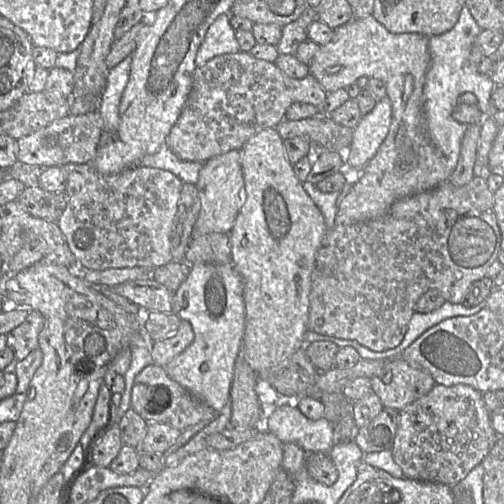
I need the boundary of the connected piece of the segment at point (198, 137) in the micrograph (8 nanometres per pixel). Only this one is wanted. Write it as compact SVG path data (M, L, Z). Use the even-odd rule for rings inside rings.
M239 51L215 56L205 65L196 67L187 101L166 136L165 143L181 160L204 163L210 158L231 150L240 150L256 133L266 128L275 128L294 102L321 107L327 92L310 73L301 79L288 77L275 63L253 57L249 52Z

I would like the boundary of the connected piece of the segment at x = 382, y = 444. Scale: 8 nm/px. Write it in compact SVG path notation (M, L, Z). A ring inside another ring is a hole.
M384 407L369 424L358 430L354 442L364 453L392 449L398 418L399 411Z

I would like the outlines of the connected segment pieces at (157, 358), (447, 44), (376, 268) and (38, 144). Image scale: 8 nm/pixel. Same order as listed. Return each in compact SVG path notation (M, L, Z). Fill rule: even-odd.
M181 320L177 332L150 344L152 363L165 367L194 341L194 331L187 320Z
M464 5L455 26L441 34L429 37L429 51L431 55L430 66L427 70L424 84L424 112L426 117L426 132L429 139L448 161L452 170L457 164L461 143L469 125L456 121L452 116L453 108L459 103L459 97L466 92L473 93L477 99L477 106L484 116L493 111L491 94L496 83L490 74L482 74L478 67L469 59L469 53L476 37L482 31L472 16L470 10Z
M486 174L474 175L471 181L464 186L455 186L446 181L431 190L399 199L381 218L347 226L331 227L324 235L315 257L311 275L307 330L343 340L353 340L375 352L394 348L403 339L407 325L415 313L415 304L423 293L429 289L437 289L441 292L445 301L453 304L462 303L470 285L485 277L489 266L498 260L500 243L501 232L494 213L494 193L490 191L487 185Z
M98 109L82 115L67 115L49 125L16 140L17 160L43 168L65 164L89 164L93 161L103 134L103 122Z

